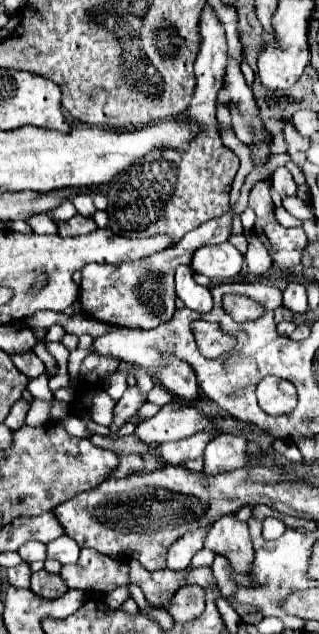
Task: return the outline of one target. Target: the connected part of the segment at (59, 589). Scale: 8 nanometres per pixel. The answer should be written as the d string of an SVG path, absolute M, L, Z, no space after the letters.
M41 569L31 575L31 591L45 599L57 599L67 591L67 585L59 575L53 575Z

